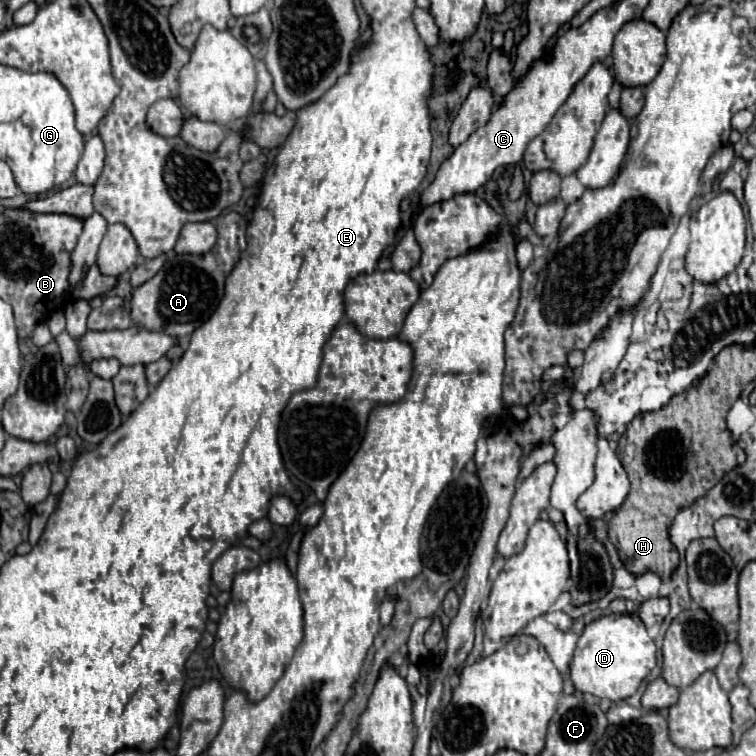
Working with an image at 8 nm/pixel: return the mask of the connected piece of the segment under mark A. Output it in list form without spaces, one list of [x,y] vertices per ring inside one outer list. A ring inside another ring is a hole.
[[[238,213],[220,215],[216,221],[218,243],[204,255],[174,255],[168,263],[146,283],[132,291],[130,299],[130,317],[136,327],[148,331],[162,331],[172,337],[190,335],[200,327],[218,307],[224,281],[236,265],[240,253],[246,249],[246,219]]]

